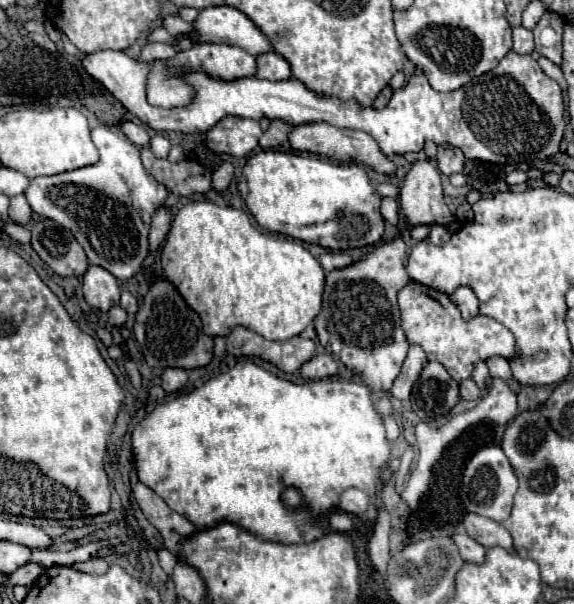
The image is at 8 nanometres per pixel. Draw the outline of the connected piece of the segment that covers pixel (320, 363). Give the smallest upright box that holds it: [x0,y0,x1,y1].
[300,355,338,379]

